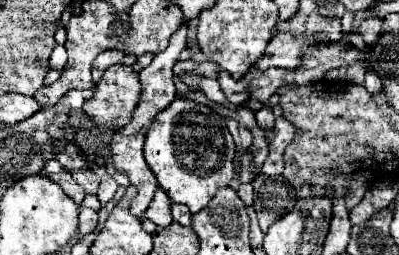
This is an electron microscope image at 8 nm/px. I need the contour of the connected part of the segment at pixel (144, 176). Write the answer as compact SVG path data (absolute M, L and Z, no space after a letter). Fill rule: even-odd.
M128 124L120 132L116 132L110 142L114 168L126 174L130 182L138 188L138 196L132 199L130 205L130 212L138 218L144 216L148 204L152 201L154 188L158 186L154 174L150 172L150 168L146 168L146 160L142 156L144 136L146 130L132 128L132 124Z

